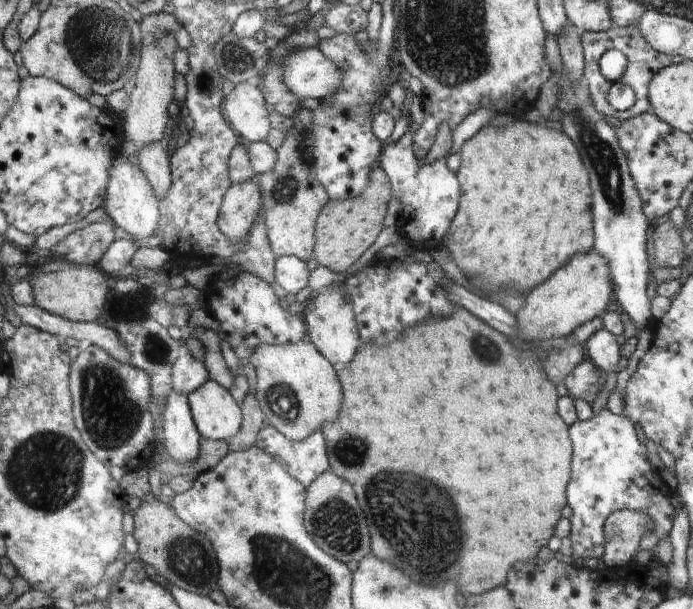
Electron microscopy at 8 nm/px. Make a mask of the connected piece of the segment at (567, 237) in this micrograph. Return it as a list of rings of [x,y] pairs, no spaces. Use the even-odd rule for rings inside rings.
[[[522,118],[520,121],[512,121],[504,125],[504,128],[496,128],[496,125],[484,125],[474,136],[471,136],[459,148],[461,153],[461,163],[458,172],[455,174],[460,180],[462,186],[462,194],[460,195],[460,202],[458,210],[452,219],[446,243],[452,258],[456,262],[458,268],[469,278],[474,286],[488,290],[490,294],[498,294],[502,289],[513,288],[518,292],[527,294],[532,289],[536,289],[538,285],[549,280],[558,268],[568,261],[568,258],[576,252],[592,251],[592,244],[595,244],[592,234],[592,190],[590,190],[590,183],[588,182],[587,168],[584,168],[585,161],[581,157],[579,150],[576,150],[576,144],[572,144],[572,140],[564,134],[558,132],[554,128],[544,128],[538,124],[530,124],[532,120]]]

